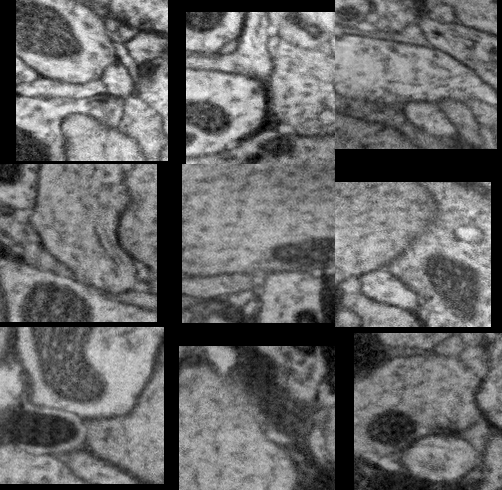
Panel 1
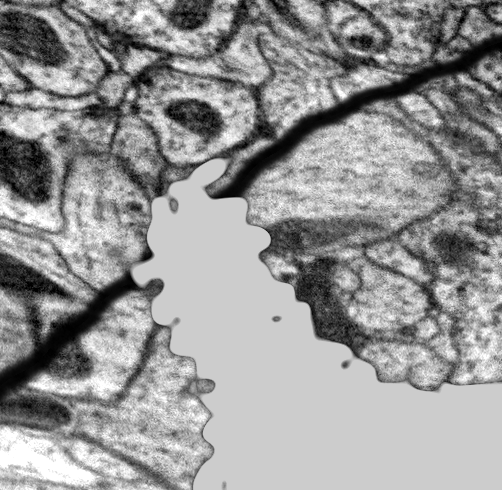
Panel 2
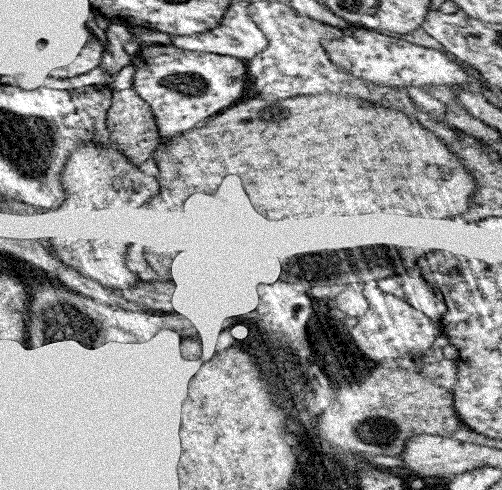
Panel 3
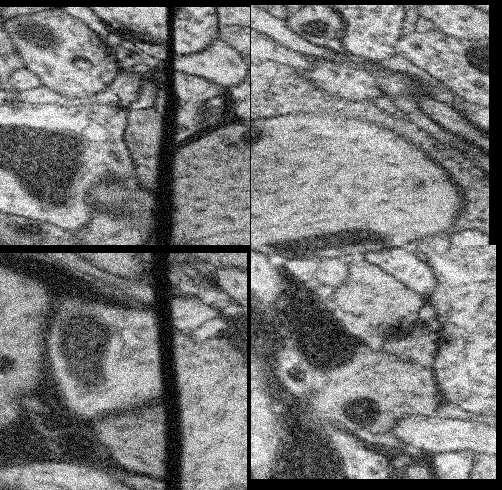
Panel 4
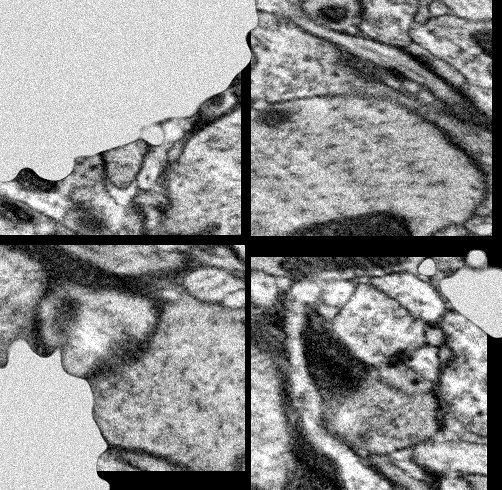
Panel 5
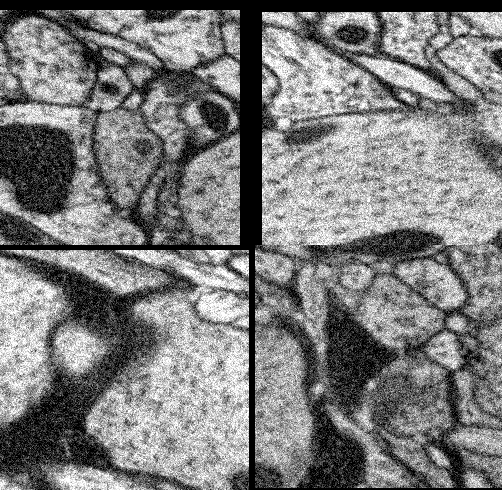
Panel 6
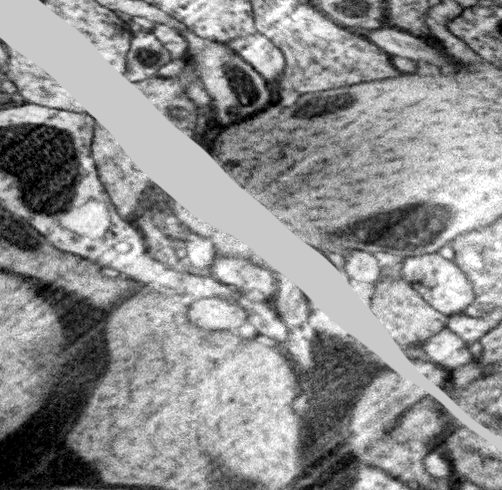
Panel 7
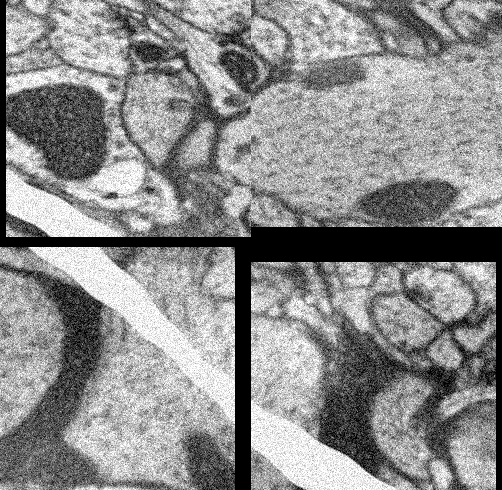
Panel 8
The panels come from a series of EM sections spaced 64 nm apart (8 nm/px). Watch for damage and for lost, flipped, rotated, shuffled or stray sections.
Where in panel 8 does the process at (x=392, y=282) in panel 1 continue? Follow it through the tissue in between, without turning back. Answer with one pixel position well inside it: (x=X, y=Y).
(x=443, y=293)

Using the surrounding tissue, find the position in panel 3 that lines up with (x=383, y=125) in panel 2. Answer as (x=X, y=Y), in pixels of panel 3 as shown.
(x=395, y=128)

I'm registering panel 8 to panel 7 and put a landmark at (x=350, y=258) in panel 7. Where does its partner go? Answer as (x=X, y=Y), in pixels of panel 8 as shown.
(x=346, y=266)

